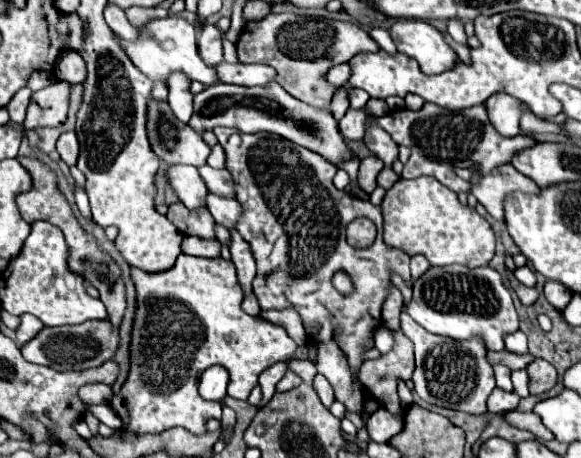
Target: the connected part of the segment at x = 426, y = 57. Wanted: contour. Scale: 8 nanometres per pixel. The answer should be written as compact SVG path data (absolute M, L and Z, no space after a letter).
M397 20L391 28L389 28L389 34L397 46L399 52L415 58L421 66L421 72L423 74L439 74L443 70L449 70L449 66L455 64L455 52L451 50L451 46L443 40L441 32L435 30L431 24L423 22L423 20Z

